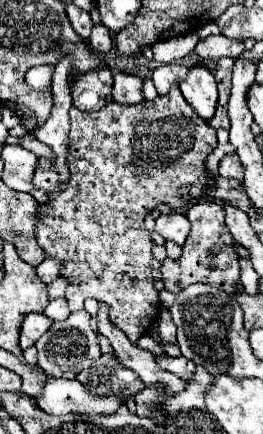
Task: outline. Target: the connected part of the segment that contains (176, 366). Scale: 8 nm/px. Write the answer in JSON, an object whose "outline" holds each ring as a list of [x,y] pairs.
{"outline":[[[155,355],[155,363],[165,369],[165,371],[171,371],[175,373],[177,377],[181,377],[183,381],[191,379],[191,375],[195,373],[195,363],[189,361],[187,357],[179,355],[179,357],[169,357],[169,355]]]}

